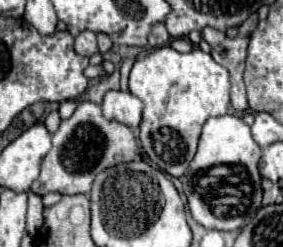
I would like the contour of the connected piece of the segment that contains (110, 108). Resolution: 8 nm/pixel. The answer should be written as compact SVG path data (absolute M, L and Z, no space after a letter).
M121 90L107 92L101 108L103 108L103 116L107 120L115 120L115 122L121 122L131 128L137 128L141 124L143 104L131 92L121 92Z

